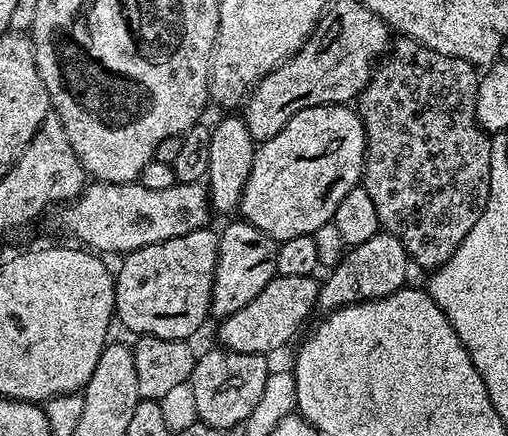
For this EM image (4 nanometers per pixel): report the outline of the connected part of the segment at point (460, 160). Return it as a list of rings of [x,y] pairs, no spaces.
[[[396,37],[390,43],[385,57],[376,65],[371,82],[357,99],[359,119],[363,121],[363,131],[367,137],[367,159],[363,162],[361,185],[373,199],[373,208],[377,208],[380,227],[388,234],[396,234],[401,244],[407,250],[407,257],[412,263],[424,266],[427,272],[434,272],[457,252],[457,248],[465,240],[469,228],[477,224],[485,204],[489,200],[489,164],[491,163],[491,138],[477,124],[477,88],[481,74],[470,62],[457,56],[445,56],[441,52],[433,52],[433,48],[425,48],[417,40]]]

